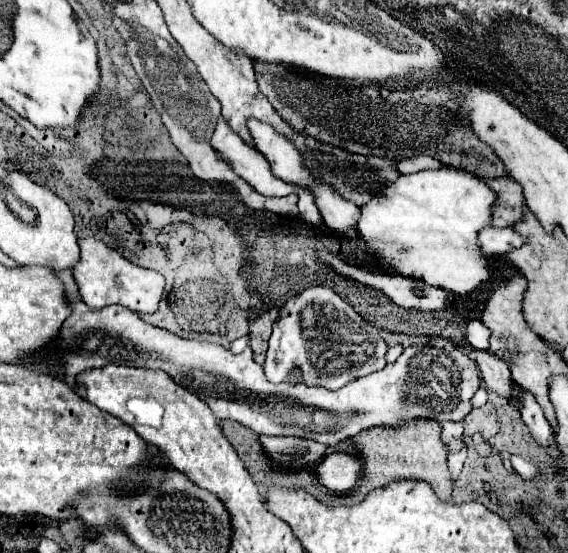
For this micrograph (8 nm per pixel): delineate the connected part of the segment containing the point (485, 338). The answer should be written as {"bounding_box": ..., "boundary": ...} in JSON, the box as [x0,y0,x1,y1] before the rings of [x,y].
{"bounding_box":[467,321,489,349],"boundary":[[[469,321],[467,323],[467,339],[475,349],[487,349],[489,347],[489,329],[481,321]]]}

